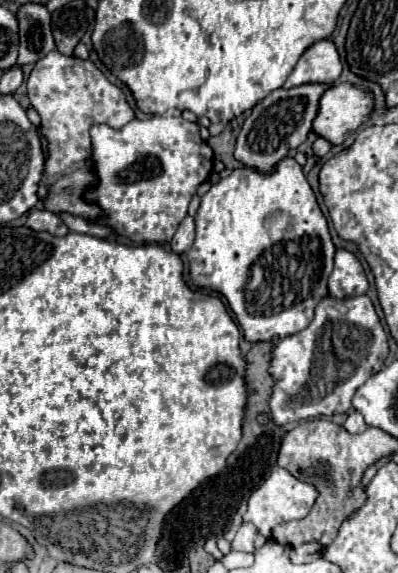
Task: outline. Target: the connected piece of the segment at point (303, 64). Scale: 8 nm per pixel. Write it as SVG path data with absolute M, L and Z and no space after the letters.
M323 39L311 45L295 65L293 73L285 81L285 89L303 85L303 83L333 83L343 71L339 49L333 41Z

